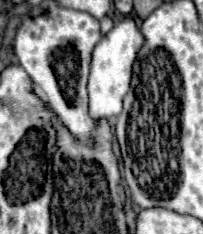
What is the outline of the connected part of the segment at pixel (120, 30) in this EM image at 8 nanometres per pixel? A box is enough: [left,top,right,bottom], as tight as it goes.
[88,16,144,120]

